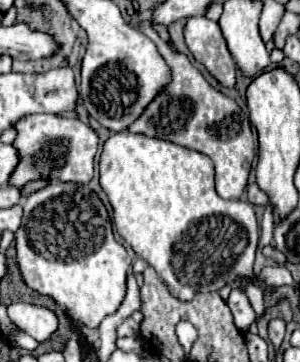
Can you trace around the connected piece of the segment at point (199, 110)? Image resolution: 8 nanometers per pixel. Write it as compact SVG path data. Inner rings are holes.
M141 20L139 28L145 36L149 36L155 42L159 54L171 68L171 82L169 86L165 86L165 90L161 90L161 94L157 94L157 98L153 98L153 102L145 108L141 118L137 118L133 126L129 126L129 132L161 138L207 154L215 162L217 194L227 200L239 198L247 186L247 176L255 156L253 132L247 114L239 108L239 104L233 98L215 90L185 54L175 50L171 42L165 42L151 28L150 21Z

